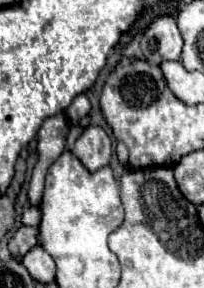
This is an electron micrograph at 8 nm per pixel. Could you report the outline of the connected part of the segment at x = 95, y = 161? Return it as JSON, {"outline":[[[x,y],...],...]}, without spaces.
{"outline":[[[87,126],[73,146],[73,154],[83,162],[87,170],[99,170],[109,164],[113,148],[111,138],[101,126]]]}

